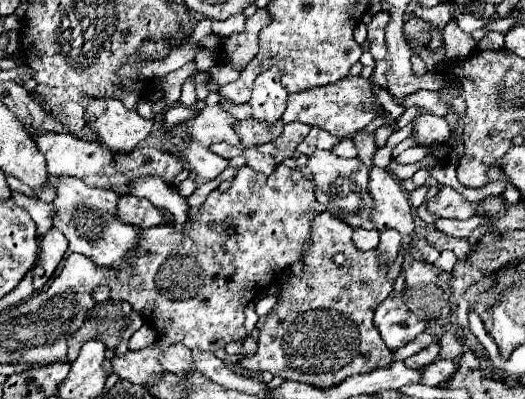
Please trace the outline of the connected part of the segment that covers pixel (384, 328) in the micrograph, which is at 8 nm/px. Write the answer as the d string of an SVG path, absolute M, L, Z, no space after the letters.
M390 293L374 313L374 325L390 351L410 343L426 329L426 321L416 317L404 303L402 293Z

